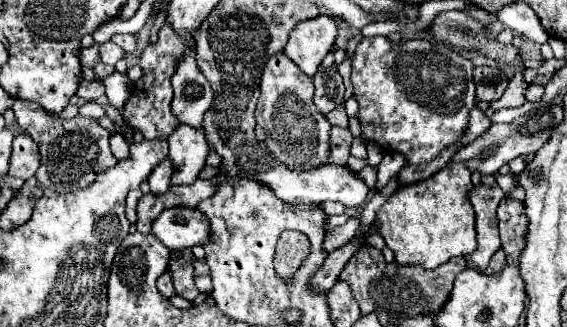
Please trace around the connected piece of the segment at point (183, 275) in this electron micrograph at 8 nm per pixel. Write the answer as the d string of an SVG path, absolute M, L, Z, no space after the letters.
M170 260L170 268L172 272L172 280L174 280L174 288L176 288L176 294L186 298L186 300L194 300L200 292L194 284L194 278L192 278L192 264L180 264L178 260Z

